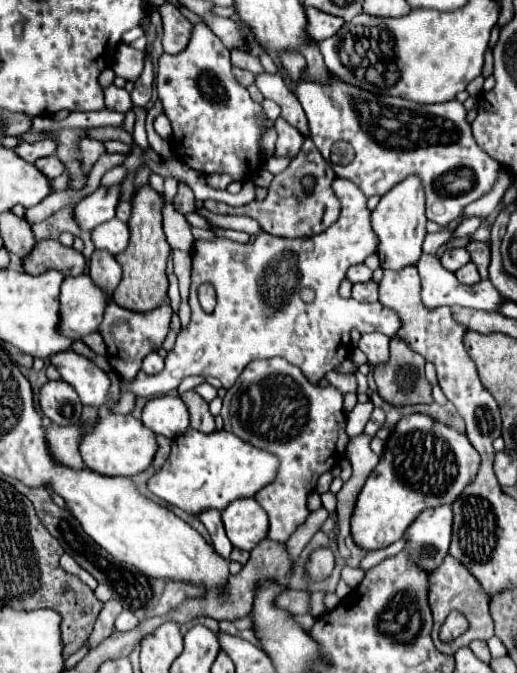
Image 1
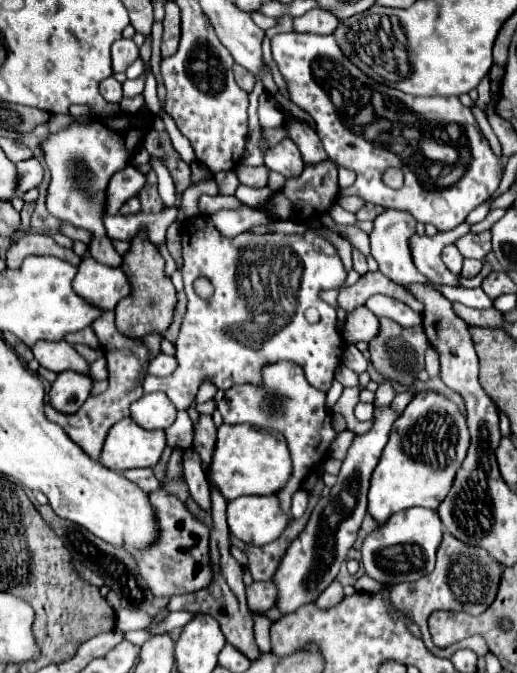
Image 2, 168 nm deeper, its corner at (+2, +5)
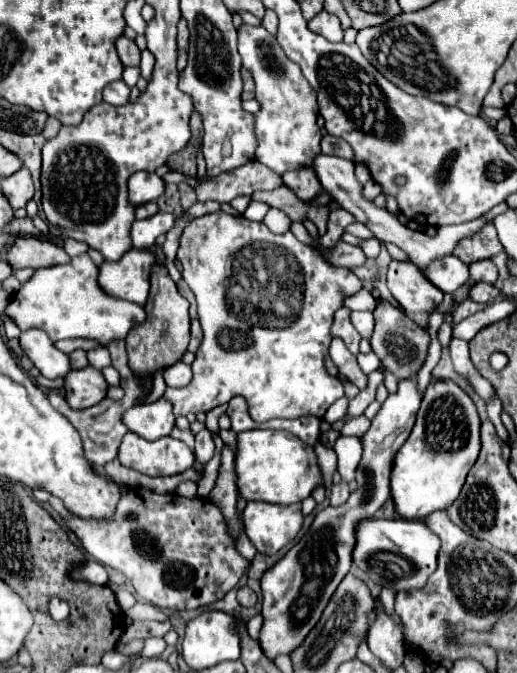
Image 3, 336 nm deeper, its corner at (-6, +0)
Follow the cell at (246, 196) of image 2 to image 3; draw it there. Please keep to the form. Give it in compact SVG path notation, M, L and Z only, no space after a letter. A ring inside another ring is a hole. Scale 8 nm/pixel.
M250 201L248 209L244 211L244 217L246 217L246 219L252 219L252 221L262 221L262 219L264 219L264 215L268 213L268 209L270 209L270 205L266 205L266 203Z

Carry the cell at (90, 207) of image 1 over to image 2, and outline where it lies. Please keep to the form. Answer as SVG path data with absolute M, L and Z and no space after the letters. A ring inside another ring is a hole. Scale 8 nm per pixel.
M128 164L124 170L116 172L108 184L108 204L106 212L108 214L118 214L120 206L134 198L146 184L146 176L132 164Z

